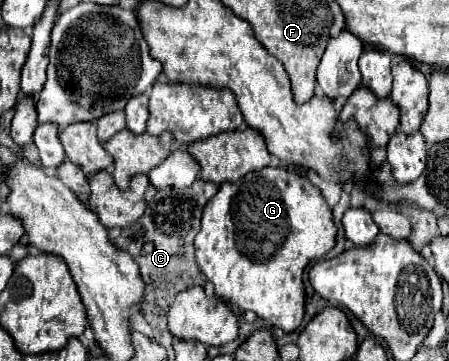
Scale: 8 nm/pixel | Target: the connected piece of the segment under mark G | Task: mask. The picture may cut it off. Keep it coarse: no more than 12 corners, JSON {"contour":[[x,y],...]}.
{"contour":[[303,172],[219,192],[195,236],[215,296],[283,332],[335,246]]}

